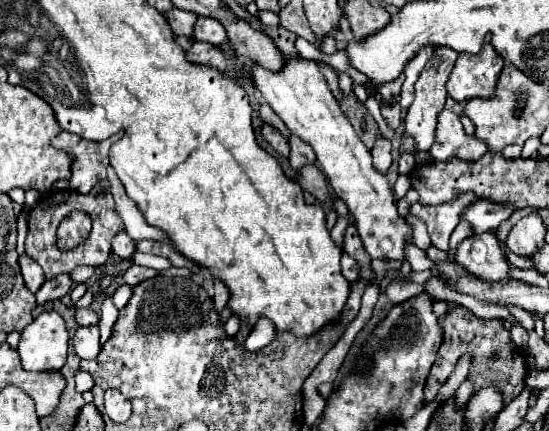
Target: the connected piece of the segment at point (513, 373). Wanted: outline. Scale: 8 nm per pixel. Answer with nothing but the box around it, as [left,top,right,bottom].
[424,306,528,406]

